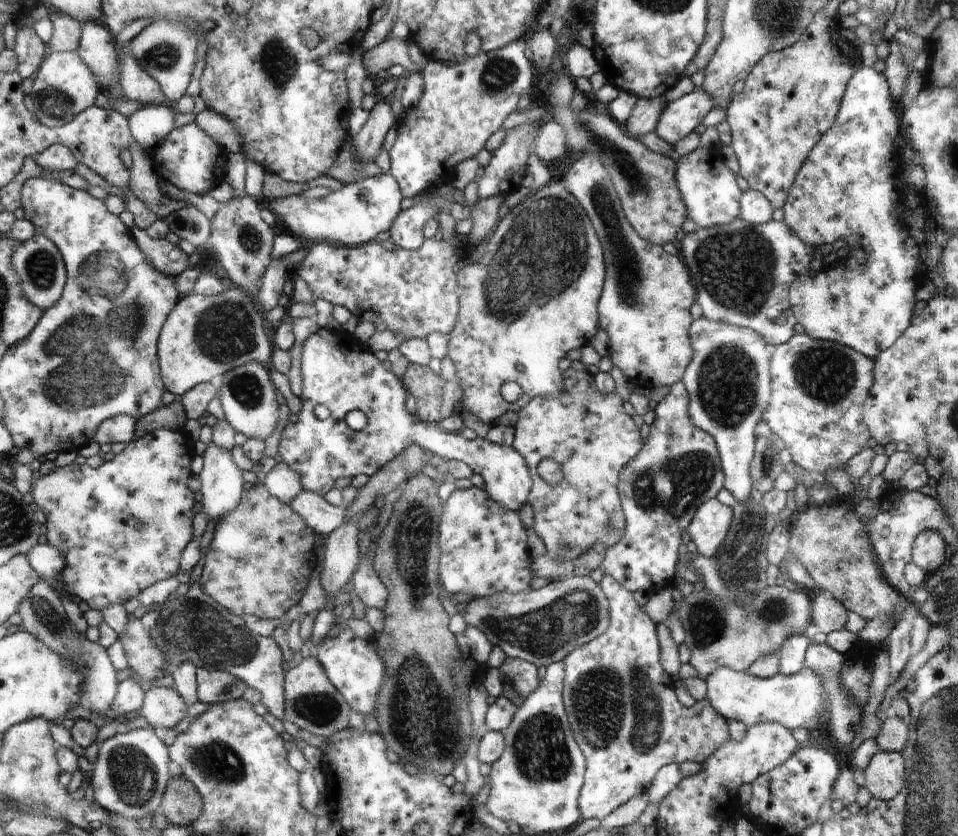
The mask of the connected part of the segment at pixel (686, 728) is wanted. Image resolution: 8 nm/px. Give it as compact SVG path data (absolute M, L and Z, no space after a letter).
M604 574L599 585L610 606L609 628L594 641L587 642L562 660L566 674L563 680L563 703L570 726L587 759L586 782L578 806L585 819L602 820L618 806L635 796L648 792L656 773L667 764L707 760L716 749L730 740L729 721L704 698L692 707L685 707L677 694L677 677L667 673L662 665L658 624L634 601L632 592L612 575Z

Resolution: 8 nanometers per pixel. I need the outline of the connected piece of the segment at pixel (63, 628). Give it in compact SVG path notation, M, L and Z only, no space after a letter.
M40 579L40 582L32 589L32 592L23 600L19 610L23 623L21 628L35 634L40 642L48 645L50 652L56 652L56 656L70 657L85 664L85 682L83 700L89 702L88 709L95 714L107 716L108 720L115 719L112 705L116 696L116 670L110 664L110 658L106 650L98 642L91 642L84 639L67 618L66 607L62 603L61 596L58 594L58 588L51 583Z

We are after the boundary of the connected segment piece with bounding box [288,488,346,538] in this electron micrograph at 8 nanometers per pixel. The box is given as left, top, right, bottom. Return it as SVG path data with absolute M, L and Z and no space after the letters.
M304 488L288 504L308 527L324 538L346 520L346 506L331 505L322 495Z

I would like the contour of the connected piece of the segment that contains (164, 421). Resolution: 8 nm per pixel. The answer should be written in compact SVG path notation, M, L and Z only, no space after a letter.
M176 397L170 404L161 404L154 413L137 419L134 439L154 433L156 428L182 431L184 424L186 424L186 414L182 402Z

